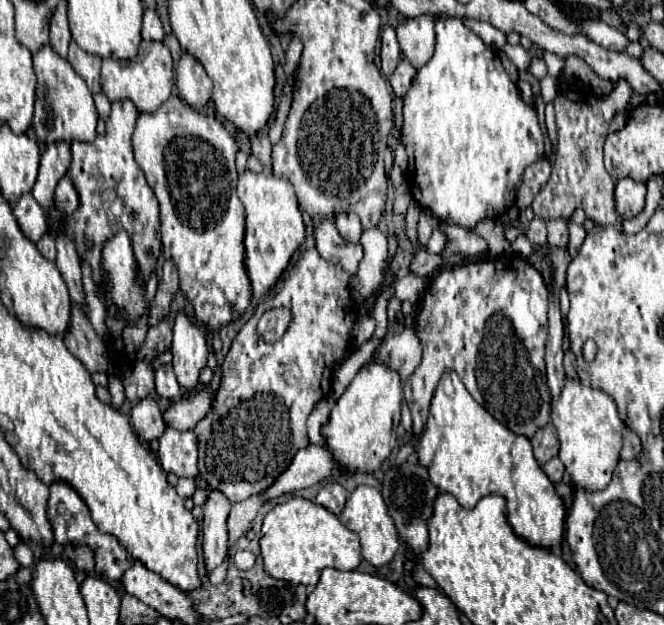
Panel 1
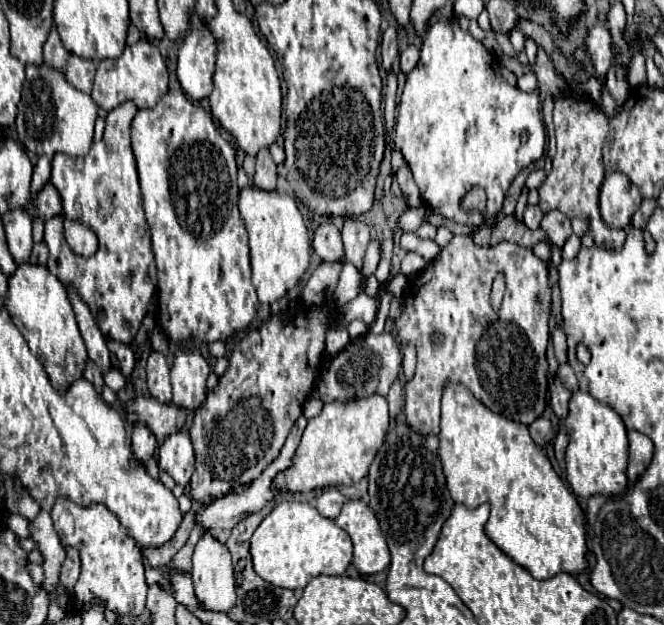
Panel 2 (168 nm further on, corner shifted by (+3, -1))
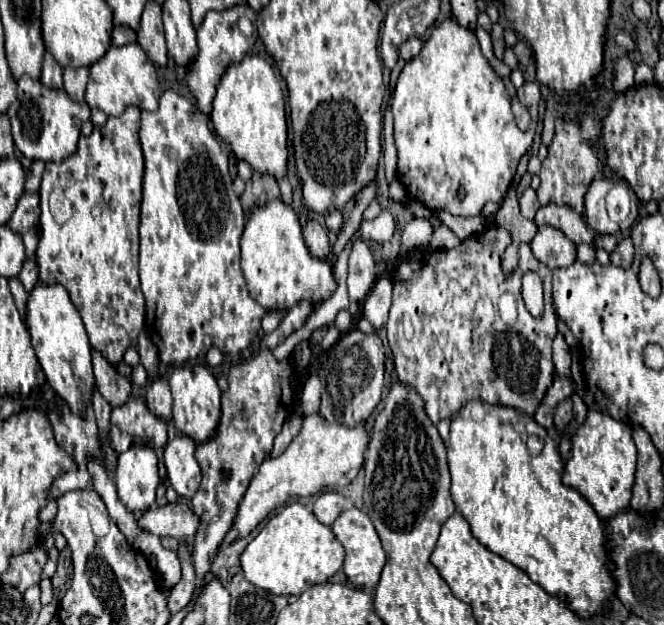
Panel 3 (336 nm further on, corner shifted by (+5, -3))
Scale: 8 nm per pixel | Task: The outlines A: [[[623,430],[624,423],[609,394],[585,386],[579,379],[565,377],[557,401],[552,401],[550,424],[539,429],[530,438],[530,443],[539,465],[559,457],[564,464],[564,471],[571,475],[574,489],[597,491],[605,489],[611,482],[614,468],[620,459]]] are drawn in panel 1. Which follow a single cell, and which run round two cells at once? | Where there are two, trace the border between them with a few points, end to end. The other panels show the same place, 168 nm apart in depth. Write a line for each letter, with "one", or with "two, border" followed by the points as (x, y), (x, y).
A: two, border (550, 423), (555, 429), (555, 435), (559, 444), (558, 456)

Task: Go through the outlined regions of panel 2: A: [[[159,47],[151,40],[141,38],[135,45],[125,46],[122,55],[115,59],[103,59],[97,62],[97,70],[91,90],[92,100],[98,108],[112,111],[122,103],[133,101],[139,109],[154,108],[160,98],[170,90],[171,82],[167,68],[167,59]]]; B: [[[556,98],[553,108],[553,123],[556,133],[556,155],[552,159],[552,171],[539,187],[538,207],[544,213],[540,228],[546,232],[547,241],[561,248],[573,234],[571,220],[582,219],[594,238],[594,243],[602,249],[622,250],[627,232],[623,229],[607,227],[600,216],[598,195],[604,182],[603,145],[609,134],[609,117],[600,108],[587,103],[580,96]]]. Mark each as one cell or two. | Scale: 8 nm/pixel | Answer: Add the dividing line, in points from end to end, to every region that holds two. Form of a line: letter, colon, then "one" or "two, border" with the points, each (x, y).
A: one
B: two, border (544, 213), (558, 208), (570, 220)

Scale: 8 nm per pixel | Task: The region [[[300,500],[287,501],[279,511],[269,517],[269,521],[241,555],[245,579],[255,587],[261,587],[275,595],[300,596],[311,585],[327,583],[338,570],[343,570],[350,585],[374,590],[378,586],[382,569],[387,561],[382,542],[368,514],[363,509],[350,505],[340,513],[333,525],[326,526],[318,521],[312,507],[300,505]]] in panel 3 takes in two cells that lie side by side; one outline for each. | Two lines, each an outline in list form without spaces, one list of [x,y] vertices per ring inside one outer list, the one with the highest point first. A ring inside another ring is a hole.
[[[300,500],[287,501],[284,506],[280,507],[279,511],[273,513],[269,517],[270,520],[258,532],[258,535],[248,543],[241,555],[245,579],[255,587],[261,587],[261,589],[275,593],[275,595],[300,596],[311,585],[327,583],[338,570],[342,570],[344,563],[344,547],[336,539],[331,526],[320,523],[310,505],[304,507],[300,503],[304,502]]]
[[[347,506],[331,525],[331,529],[334,531],[336,539],[344,547],[345,558],[342,570],[348,577],[350,585],[374,590],[378,586],[387,559],[384,548],[382,548],[382,542],[380,542],[376,528],[368,518],[368,514],[356,506]]]

